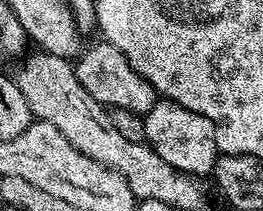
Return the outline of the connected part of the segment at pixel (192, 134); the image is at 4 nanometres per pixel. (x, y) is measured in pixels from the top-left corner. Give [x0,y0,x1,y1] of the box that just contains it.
[143,100,219,175]

